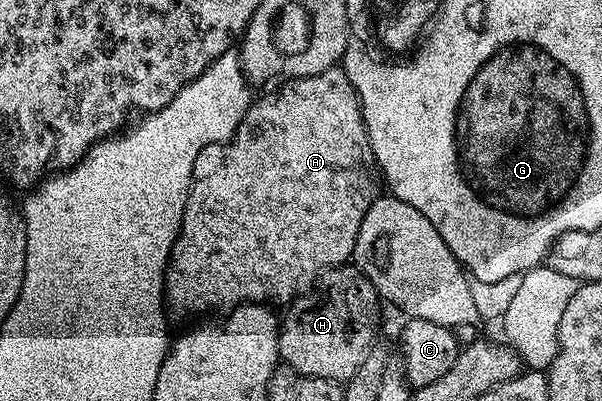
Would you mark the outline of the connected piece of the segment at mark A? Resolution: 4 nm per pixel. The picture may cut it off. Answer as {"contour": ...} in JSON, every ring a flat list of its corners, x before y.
{"contour":[[335,67,328,71,320,71,320,75,308,75,307,77,296,77,293,79,286,79,277,86,279,87,275,93,266,93,262,98,255,100,251,104,249,111,246,113,246,117,235,131,232,140,225,146,226,154,222,157,222,162,215,167,211,173,206,173,197,178,190,186,190,194,188,195,188,203,184,207,184,215,182,216,182,226,178,232,178,238,176,243,172,247,170,252,170,263,166,267,166,292,164,294,165,300,168,302,171,310,179,309,182,313,210,313,206,315,214,315,217,309,221,311,229,311,235,309,237,305,244,305,247,303,275,303,274,301,283,301,283,303,289,303,296,297,301,297,303,293,307,292,323,276,324,271,329,271,335,267,341,267,353,258,354,248,358,242,358,236,360,235,360,223,364,223,364,215,368,215,368,211,372,207,372,203,378,200,380,196,380,190,378,190,378,181,380,185,380,170,374,160,374,152,372,147,368,143,368,135,366,134,366,128,364,127,364,119,362,118,362,108,358,102,358,92,352,87,352,83,348,79,346,70,341,67]]}

